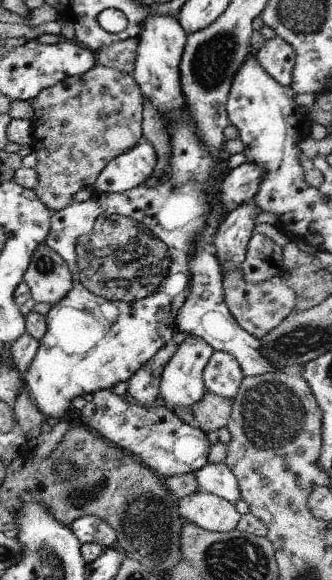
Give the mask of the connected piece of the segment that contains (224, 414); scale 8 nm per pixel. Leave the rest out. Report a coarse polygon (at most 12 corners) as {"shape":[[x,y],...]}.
{"shape":[[204,390],[191,405],[203,433],[225,428],[232,399]]}

